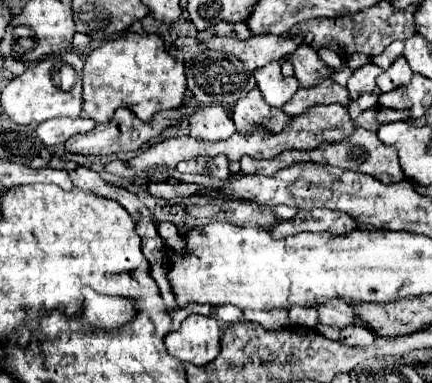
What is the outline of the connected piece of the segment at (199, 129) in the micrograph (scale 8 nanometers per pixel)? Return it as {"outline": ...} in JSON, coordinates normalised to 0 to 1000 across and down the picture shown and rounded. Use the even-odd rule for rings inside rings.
{"outline":[[[512,274],[456,285],[438,305],[438,332],[442,332],[442,358],[465,368],[516,368],[544,347],[535,300]]]}

